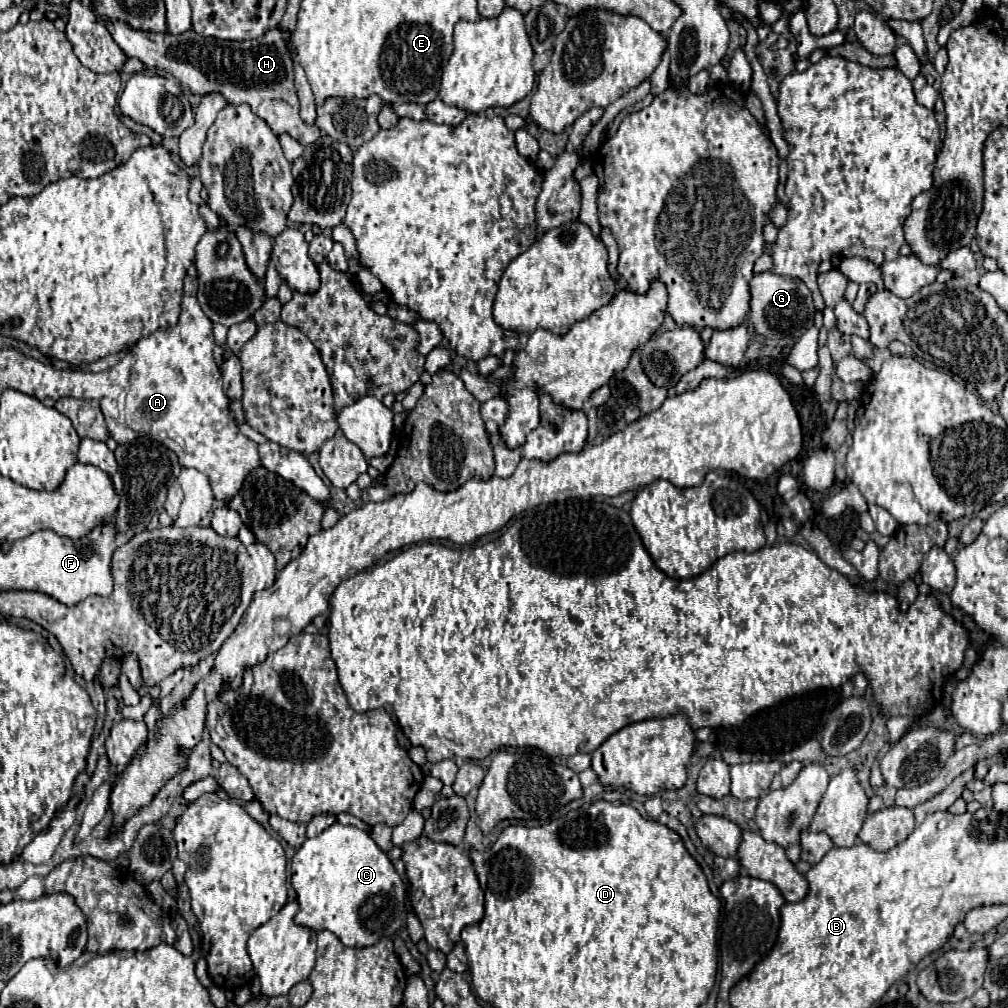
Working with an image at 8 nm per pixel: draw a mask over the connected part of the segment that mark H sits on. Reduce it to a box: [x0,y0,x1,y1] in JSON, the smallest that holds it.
[100,17,322,145]

